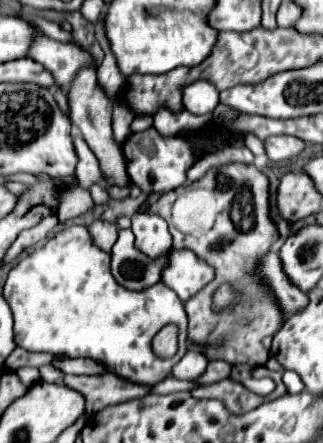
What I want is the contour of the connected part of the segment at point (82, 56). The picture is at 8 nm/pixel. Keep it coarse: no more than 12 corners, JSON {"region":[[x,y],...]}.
{"region":[[34,36],[28,58],[42,64],[68,90],[86,50],[70,42]]}

